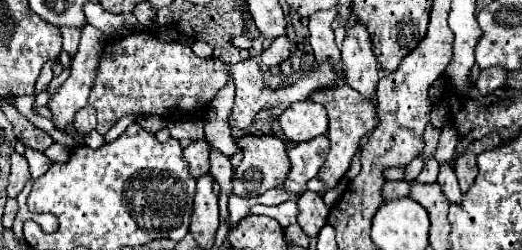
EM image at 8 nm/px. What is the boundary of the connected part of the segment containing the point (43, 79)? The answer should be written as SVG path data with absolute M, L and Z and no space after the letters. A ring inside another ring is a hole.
M48 60L44 66L42 66L42 72L38 76L38 82L36 82L36 94L40 94L52 80L52 66L58 64L58 60Z

